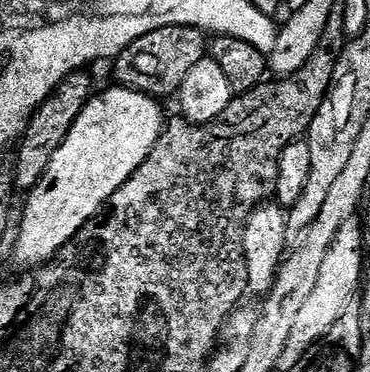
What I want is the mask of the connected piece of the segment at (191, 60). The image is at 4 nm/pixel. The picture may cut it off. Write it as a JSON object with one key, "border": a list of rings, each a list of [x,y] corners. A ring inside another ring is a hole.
{"border":[[[168,26],[155,28],[147,36],[139,36],[115,59],[116,81],[129,90],[138,90],[152,98],[165,100],[168,94],[176,95],[183,80],[199,60],[207,57],[207,38],[204,33],[190,26]]]}

